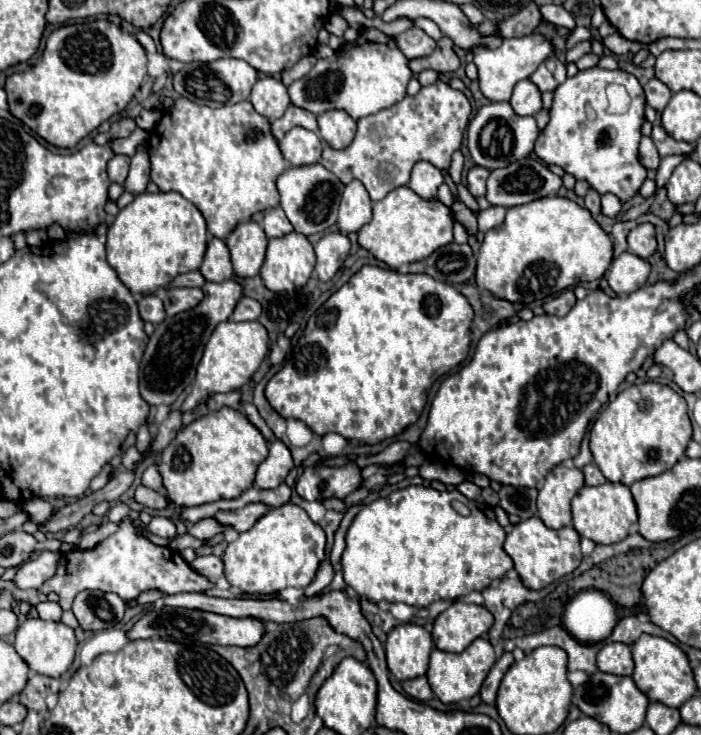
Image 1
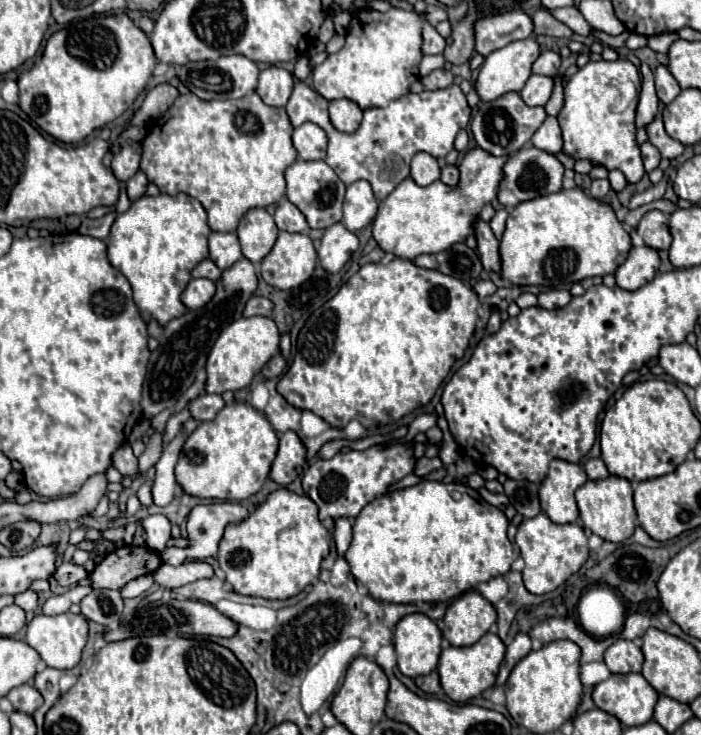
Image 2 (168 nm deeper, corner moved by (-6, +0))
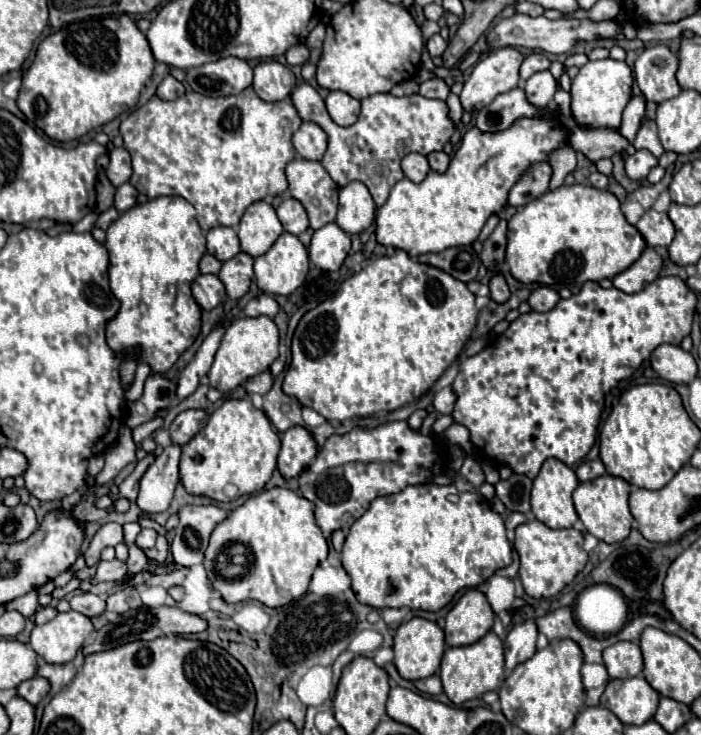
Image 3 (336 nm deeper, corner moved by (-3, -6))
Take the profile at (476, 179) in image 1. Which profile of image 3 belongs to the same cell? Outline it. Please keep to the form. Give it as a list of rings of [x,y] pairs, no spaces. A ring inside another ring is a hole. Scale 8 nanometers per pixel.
[[[519,119],[501,133],[469,129],[443,175],[429,171],[419,185],[401,179],[391,189],[387,203],[377,209],[377,243],[403,249],[413,259],[423,253],[445,251],[447,247],[471,245],[479,237],[487,217],[507,205],[507,193],[519,175],[529,165],[547,161],[547,155],[565,143],[567,129],[559,121],[549,119]]]

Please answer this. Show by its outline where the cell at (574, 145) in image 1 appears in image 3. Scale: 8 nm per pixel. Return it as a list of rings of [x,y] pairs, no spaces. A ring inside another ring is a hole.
[[[601,59],[585,63],[571,81],[571,113],[577,125],[587,129],[617,129],[621,125],[621,113],[627,103],[623,85],[633,85],[633,71],[625,61]]]

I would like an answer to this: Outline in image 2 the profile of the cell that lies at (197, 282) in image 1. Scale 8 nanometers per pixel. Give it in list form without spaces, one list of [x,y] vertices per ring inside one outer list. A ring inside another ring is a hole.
[[[204,259],[204,261],[192,271],[192,277],[206,277],[206,279],[218,281],[220,273],[222,273],[222,271],[218,269],[218,265],[216,265],[212,259]]]

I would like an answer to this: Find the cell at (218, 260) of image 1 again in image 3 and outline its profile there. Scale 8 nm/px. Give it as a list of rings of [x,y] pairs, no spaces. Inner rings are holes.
[[[215,227],[207,233],[207,251],[215,255],[221,263],[227,259],[233,259],[241,249],[239,249],[239,239],[235,229],[231,227]]]

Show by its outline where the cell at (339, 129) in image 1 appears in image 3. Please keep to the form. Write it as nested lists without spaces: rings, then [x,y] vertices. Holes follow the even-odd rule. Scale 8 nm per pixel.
[[[331,91],[329,97],[325,99],[325,105],[327,105],[327,111],[329,111],[331,119],[339,127],[349,127],[359,117],[359,101],[349,97],[343,91]]]

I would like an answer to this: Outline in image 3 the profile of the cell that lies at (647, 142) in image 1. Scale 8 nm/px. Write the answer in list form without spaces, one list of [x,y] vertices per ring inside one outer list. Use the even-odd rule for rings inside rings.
[[[641,149],[641,151],[637,151],[635,155],[629,155],[629,157],[625,159],[625,173],[627,173],[631,179],[639,181],[639,179],[645,179],[647,173],[649,173],[655,165],[657,165],[657,157],[653,157],[649,151]]]

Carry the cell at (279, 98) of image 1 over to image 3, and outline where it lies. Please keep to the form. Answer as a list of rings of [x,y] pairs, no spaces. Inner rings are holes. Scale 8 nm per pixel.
[[[263,61],[255,67],[253,89],[267,103],[283,101],[295,87],[295,83],[297,81],[291,69],[277,61]]]

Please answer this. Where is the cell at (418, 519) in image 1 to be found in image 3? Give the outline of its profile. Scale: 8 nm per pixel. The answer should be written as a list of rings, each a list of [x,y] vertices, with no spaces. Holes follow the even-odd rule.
[[[453,485],[405,487],[397,495],[377,497],[351,525],[341,551],[341,563],[353,581],[353,591],[359,603],[371,605],[375,609],[409,607],[439,611],[453,601],[457,591],[465,587],[477,587],[499,569],[511,565],[511,545],[507,541],[501,515],[489,509],[487,501],[475,491],[461,493],[457,503],[447,499],[451,493],[457,493]]]

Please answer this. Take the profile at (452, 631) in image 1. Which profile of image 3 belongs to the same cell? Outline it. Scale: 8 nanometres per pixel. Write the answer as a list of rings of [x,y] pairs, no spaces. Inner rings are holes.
[[[469,589],[445,617],[445,643],[449,647],[471,645],[493,627],[493,621],[495,613],[485,595]]]

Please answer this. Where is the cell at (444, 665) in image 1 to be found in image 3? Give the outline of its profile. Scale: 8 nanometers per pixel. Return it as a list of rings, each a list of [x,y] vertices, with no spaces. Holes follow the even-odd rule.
[[[489,631],[483,639],[479,639],[473,645],[445,649],[441,669],[439,669],[439,677],[441,677],[443,691],[449,697],[449,701],[455,703],[455,705],[461,705],[469,699],[481,697],[487,691],[495,691],[499,687],[501,679],[503,679],[503,671],[505,671],[503,643],[499,641],[497,635],[493,635]]]

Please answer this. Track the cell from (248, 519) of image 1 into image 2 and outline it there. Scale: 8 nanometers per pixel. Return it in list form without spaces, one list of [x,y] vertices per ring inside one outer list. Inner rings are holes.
[[[210,503],[196,505],[188,513],[186,531],[188,545],[184,549],[168,549],[162,553],[162,559],[168,563],[184,563],[184,561],[204,561],[208,557],[216,557],[218,541],[222,539],[226,523],[238,523],[248,517],[248,509],[240,503]]]

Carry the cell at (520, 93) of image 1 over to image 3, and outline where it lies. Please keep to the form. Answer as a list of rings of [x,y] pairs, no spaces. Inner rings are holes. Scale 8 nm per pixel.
[[[539,71],[539,73],[535,73],[531,79],[527,79],[523,83],[525,97],[535,107],[549,105],[553,101],[555,89],[557,89],[557,81],[553,79],[553,75],[549,71]]]

